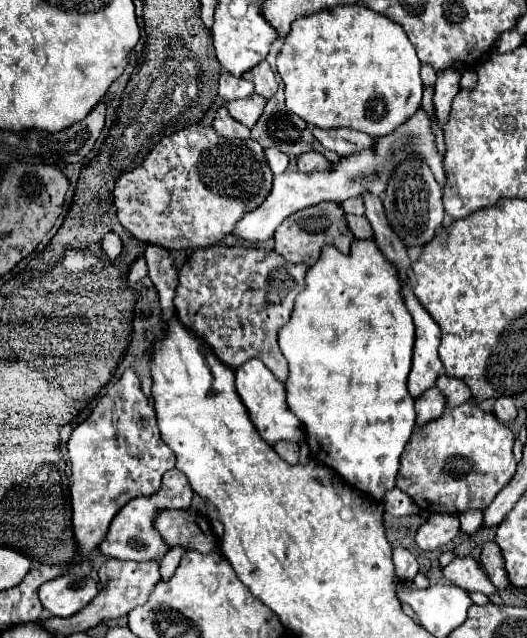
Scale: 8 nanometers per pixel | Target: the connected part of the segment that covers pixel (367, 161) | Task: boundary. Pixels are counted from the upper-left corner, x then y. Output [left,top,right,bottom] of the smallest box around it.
[234,107,444,243]

